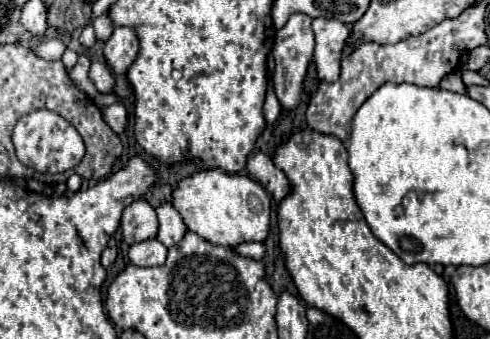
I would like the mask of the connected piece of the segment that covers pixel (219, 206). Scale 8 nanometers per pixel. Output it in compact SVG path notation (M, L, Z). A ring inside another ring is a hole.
M201 169L183 177L171 197L173 207L181 213L189 231L213 245L235 247L245 241L265 241L269 235L271 197L245 173L229 175L223 169Z

